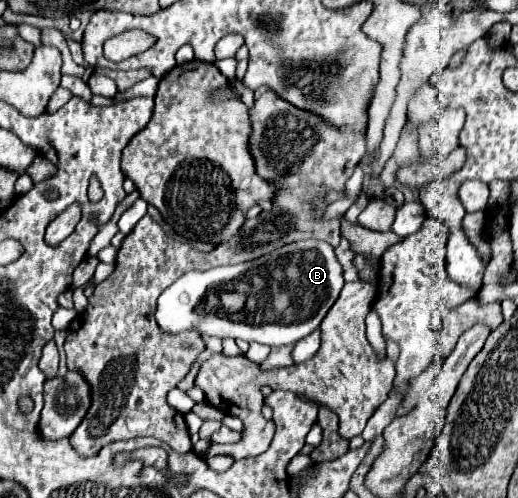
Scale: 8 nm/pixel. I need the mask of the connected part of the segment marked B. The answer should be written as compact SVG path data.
M303 240L277 248L271 254L265 254L245 264L223 266L205 272L189 272L181 276L159 296L159 308L155 318L165 332L197 330L203 336L233 340L241 338L245 342L285 346L295 344L301 338L309 336L313 330L317 330L329 308L339 298L343 282L343 266L337 262L333 248L329 244L323 244L321 240Z

